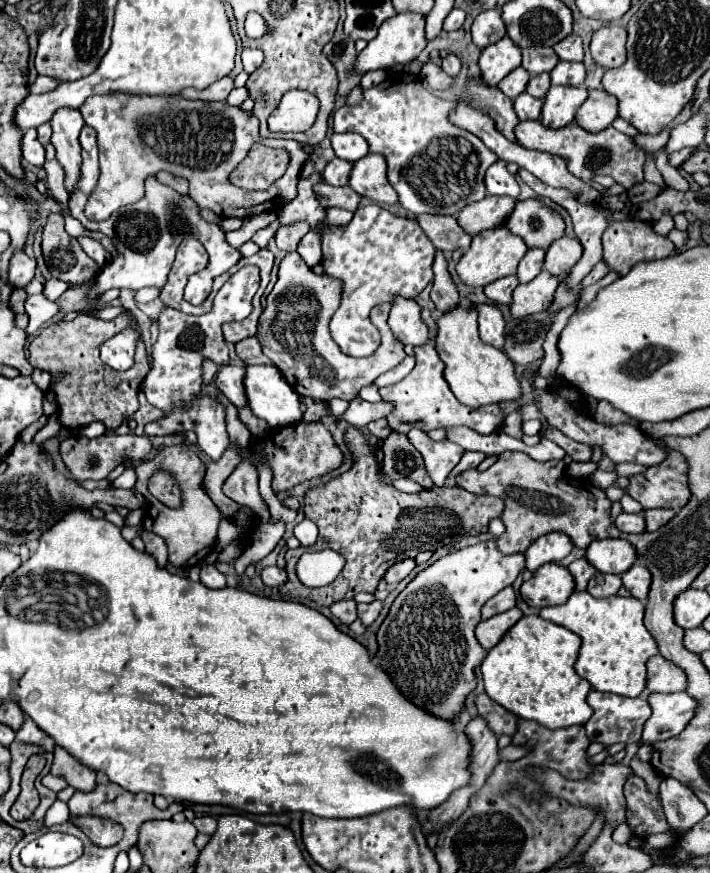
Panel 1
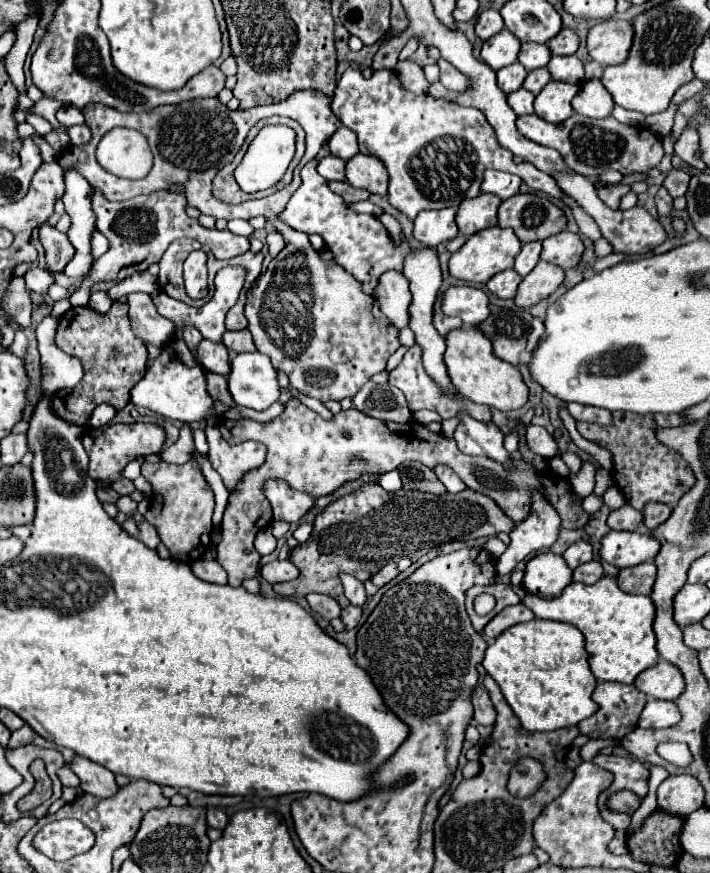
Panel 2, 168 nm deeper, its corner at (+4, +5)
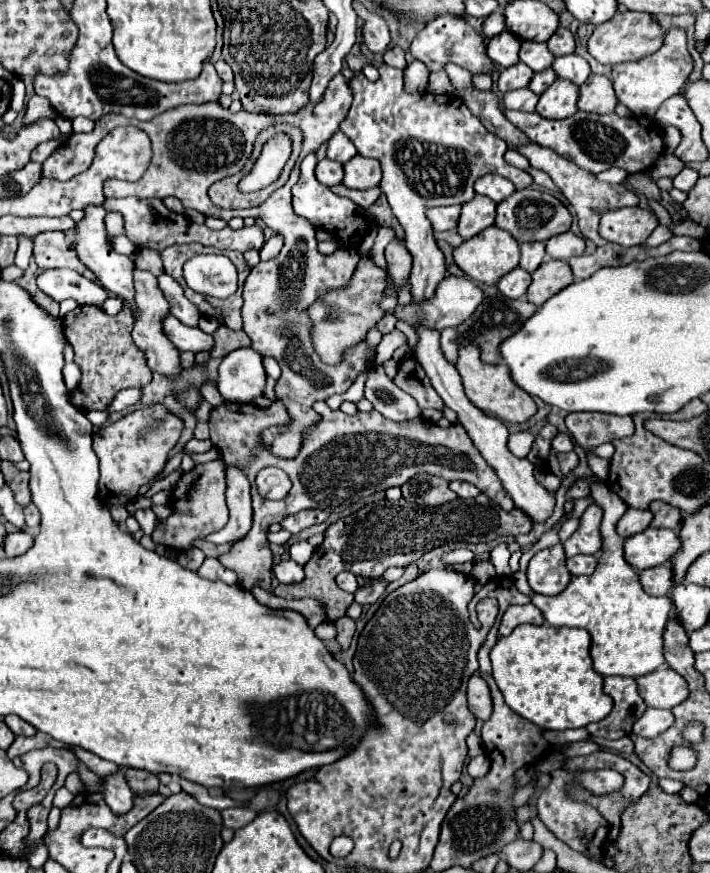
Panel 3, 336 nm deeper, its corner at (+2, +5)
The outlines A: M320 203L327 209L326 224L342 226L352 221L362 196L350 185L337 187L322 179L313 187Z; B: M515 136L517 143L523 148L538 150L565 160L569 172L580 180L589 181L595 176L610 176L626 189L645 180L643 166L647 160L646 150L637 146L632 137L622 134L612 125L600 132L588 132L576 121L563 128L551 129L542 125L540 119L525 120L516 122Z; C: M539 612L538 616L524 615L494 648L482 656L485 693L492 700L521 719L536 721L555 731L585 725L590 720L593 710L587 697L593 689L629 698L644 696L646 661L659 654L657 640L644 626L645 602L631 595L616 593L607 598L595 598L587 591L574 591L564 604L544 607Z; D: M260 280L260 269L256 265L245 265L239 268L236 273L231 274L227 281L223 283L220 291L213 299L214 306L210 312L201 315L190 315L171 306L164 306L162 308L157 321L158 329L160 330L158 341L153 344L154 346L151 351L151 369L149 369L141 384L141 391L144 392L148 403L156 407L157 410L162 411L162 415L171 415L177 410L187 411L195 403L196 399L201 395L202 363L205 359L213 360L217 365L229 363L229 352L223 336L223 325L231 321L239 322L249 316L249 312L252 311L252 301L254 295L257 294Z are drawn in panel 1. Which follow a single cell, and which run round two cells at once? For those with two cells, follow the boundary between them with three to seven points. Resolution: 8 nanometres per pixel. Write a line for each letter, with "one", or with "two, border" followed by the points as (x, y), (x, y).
A: two, border (327, 209), (339, 206), (354, 211)
B: one
C: two, border (538, 615), (566, 627), (581, 639), (573, 668), (593, 688)
D: one

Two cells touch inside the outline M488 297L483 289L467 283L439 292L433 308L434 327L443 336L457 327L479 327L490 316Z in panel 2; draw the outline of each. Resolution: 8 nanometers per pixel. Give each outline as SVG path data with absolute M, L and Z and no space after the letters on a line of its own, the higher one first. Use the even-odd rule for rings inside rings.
M465 283L464 286L449 287L443 292L441 310L445 315L460 318L465 327L479 327L490 316L488 297L476 285Z
M439 292L438 298L433 308L433 324L440 335L445 336L450 330L455 330L457 327L462 327L463 322L457 316L445 315L441 310L443 292Z

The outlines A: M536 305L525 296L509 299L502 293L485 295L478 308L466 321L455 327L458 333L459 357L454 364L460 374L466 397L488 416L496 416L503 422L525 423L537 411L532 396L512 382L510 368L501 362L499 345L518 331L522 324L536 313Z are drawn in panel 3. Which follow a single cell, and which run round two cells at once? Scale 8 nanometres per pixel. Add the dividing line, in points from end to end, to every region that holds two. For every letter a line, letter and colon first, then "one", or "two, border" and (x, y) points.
A: two, border (459, 348), (468, 343), (473, 344), (478, 348), (481, 360), (487, 364), (501, 363)

